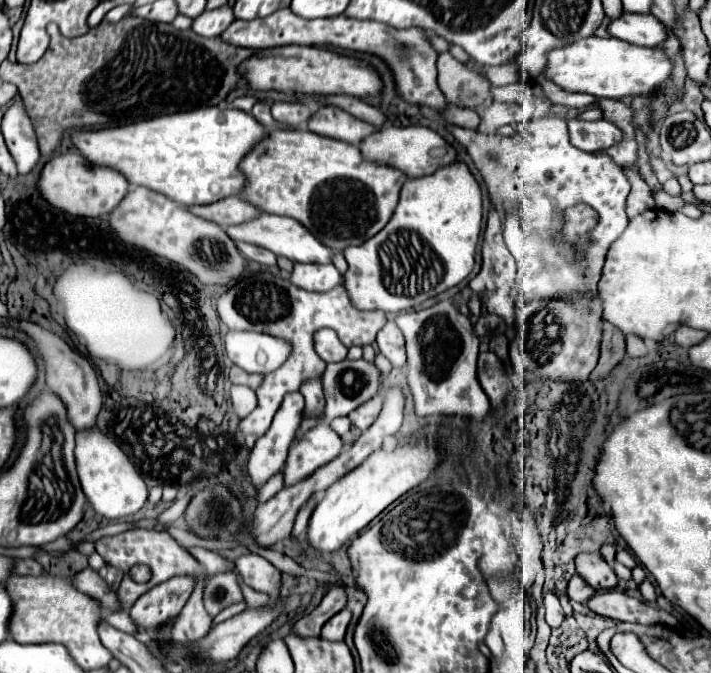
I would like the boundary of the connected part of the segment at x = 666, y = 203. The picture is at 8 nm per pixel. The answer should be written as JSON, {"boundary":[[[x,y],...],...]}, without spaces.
{"boundary":[[[657,191],[657,193],[655,193],[655,199],[657,199],[657,207],[659,207],[659,209],[665,209],[665,211],[679,211],[681,207],[689,205],[685,199],[673,197],[673,195],[665,193],[665,191]]]}

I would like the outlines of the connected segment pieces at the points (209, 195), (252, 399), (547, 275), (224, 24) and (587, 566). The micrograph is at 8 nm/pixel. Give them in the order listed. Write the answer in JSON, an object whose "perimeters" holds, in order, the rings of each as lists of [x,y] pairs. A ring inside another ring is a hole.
{"perimeters":[[[[197,109],[175,115],[161,115],[155,119],[139,121],[125,127],[111,127],[101,131],[79,131],[73,135],[73,145],[87,157],[91,165],[107,165],[125,173],[127,181],[133,185],[149,187],[157,193],[167,195],[169,199],[181,205],[209,205],[221,201],[223,197],[241,195],[247,185],[247,177],[241,171],[241,161],[251,153],[259,141],[269,137],[267,127],[263,127],[251,113],[239,109]]],[[[231,385],[229,397],[231,397],[231,403],[233,403],[233,411],[239,419],[247,417],[257,407],[255,391],[245,387],[245,385]]],[[[565,119],[533,121],[513,139],[501,135],[483,135],[479,131],[451,125],[449,129],[455,139],[467,147],[475,165],[479,167],[493,197],[491,201],[503,199],[507,207],[505,241],[517,259],[519,269],[513,291],[515,305],[521,307],[533,297],[553,297],[555,293],[563,291],[585,291],[591,295],[597,293],[597,281],[607,247],[617,237],[621,237],[629,221],[625,213],[625,199],[629,195],[631,183],[625,173],[609,157],[597,157],[593,153],[575,149],[569,141]],[[579,201],[597,209],[599,223],[591,231],[591,243],[585,247],[585,251],[581,255],[573,255],[573,251],[563,245],[559,237],[559,215],[569,205]]],[[[223,5],[219,9],[201,13],[197,19],[193,19],[191,29],[201,37],[219,37],[231,25],[233,19],[235,17],[231,11],[231,5]]],[[[579,553],[575,557],[575,571],[593,589],[611,589],[617,585],[613,569],[601,559],[599,553]]]]}

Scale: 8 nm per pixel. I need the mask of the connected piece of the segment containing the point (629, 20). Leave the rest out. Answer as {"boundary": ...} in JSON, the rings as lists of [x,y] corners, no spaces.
{"boundary":[[[623,13],[623,17],[609,23],[611,37],[623,39],[641,47],[659,47],[669,37],[669,27],[653,13]]]}

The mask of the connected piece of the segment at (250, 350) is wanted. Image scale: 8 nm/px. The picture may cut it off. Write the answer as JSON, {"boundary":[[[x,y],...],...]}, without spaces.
{"boundary":[[[227,331],[223,341],[229,359],[247,373],[267,375],[281,367],[291,353],[287,341],[257,331]]]}

